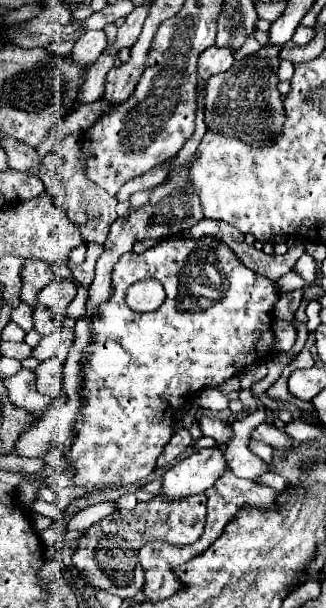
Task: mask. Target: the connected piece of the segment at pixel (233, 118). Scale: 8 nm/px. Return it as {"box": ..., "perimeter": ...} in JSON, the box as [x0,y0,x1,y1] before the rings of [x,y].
{"box":[206,45,284,143],"perimeter":[[[264,45],[258,53],[236,61],[228,71],[208,79],[206,87],[206,125],[208,129],[224,129],[224,133],[240,133],[248,143],[268,143],[284,121],[282,99],[276,91],[278,53],[282,47]]]}

